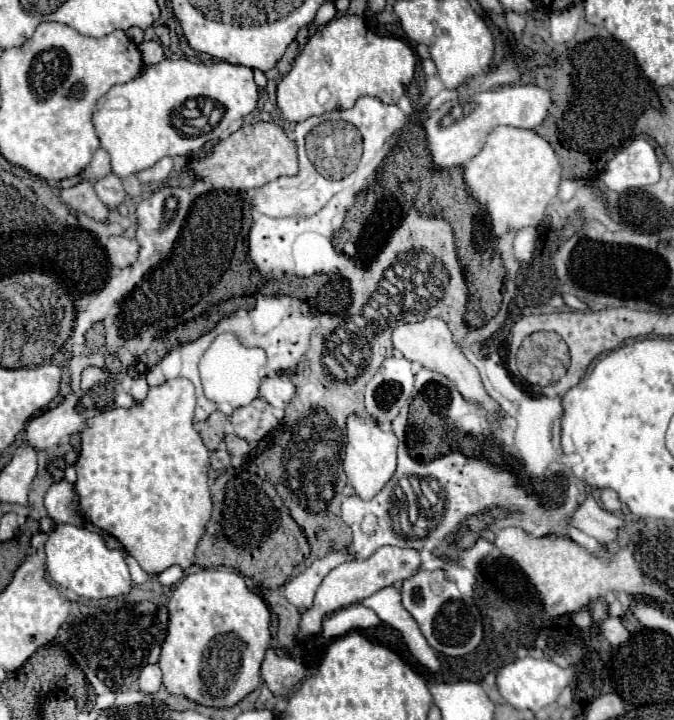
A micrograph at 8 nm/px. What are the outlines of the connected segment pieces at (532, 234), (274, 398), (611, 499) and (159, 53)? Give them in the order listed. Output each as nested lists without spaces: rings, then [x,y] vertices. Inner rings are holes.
[[[535,227],[521,229],[515,235],[515,241],[513,241],[513,257],[519,263],[529,263],[531,261],[533,251],[535,251],[535,239],[537,239],[537,229]]]
[[[275,375],[275,377],[269,377],[261,385],[259,395],[263,399],[267,399],[273,407],[285,409],[291,403],[291,399],[295,397],[295,385],[287,375]]]
[[[603,489],[603,491],[601,491],[601,501],[603,501],[605,509],[607,509],[607,511],[611,511],[611,513],[615,513],[615,511],[619,511],[619,509],[621,509],[619,495],[617,495],[613,489]]]
[[[143,41],[139,45],[139,51],[143,55],[143,63],[145,65],[153,65],[153,63],[159,63],[159,61],[165,59],[161,43],[155,43],[155,41]]]

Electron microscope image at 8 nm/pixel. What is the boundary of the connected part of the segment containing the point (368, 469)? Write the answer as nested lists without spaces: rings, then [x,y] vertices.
[[[349,417],[343,469],[347,475],[347,483],[353,487],[355,495],[361,497],[363,501],[373,499],[395,473],[395,465],[397,465],[397,437],[391,431],[383,431],[379,425],[375,425],[375,419],[363,421],[359,417]]]

